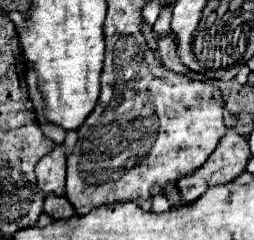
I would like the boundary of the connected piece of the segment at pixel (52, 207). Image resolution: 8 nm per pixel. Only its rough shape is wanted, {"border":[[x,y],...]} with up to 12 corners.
{"border":[[48,196],[44,212],[54,220],[74,216],[72,204],[64,196]]}

